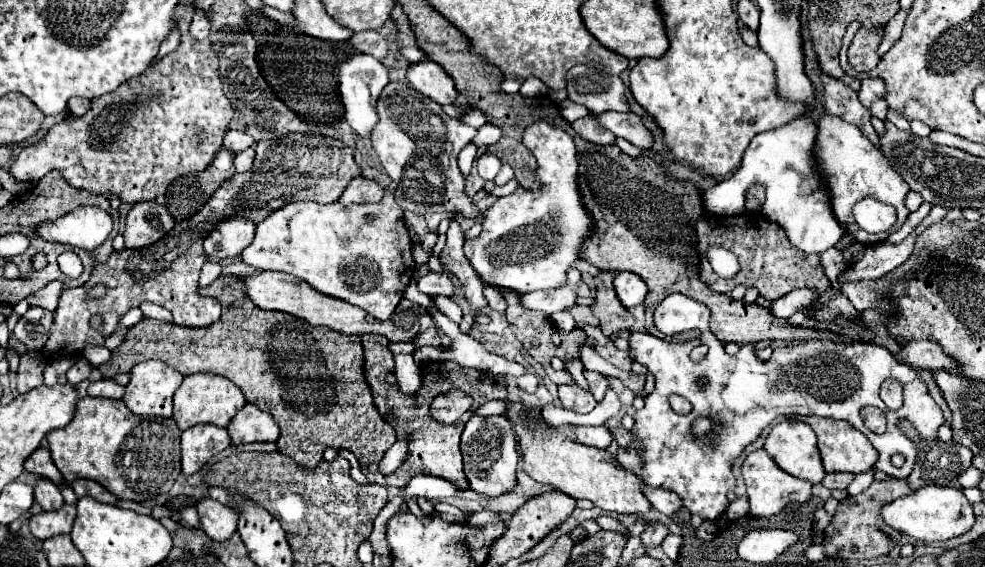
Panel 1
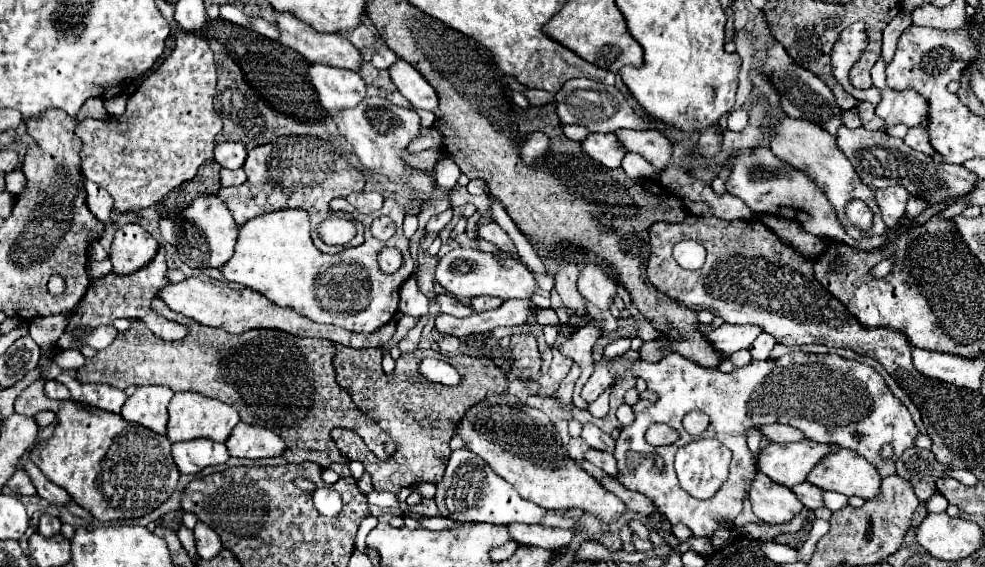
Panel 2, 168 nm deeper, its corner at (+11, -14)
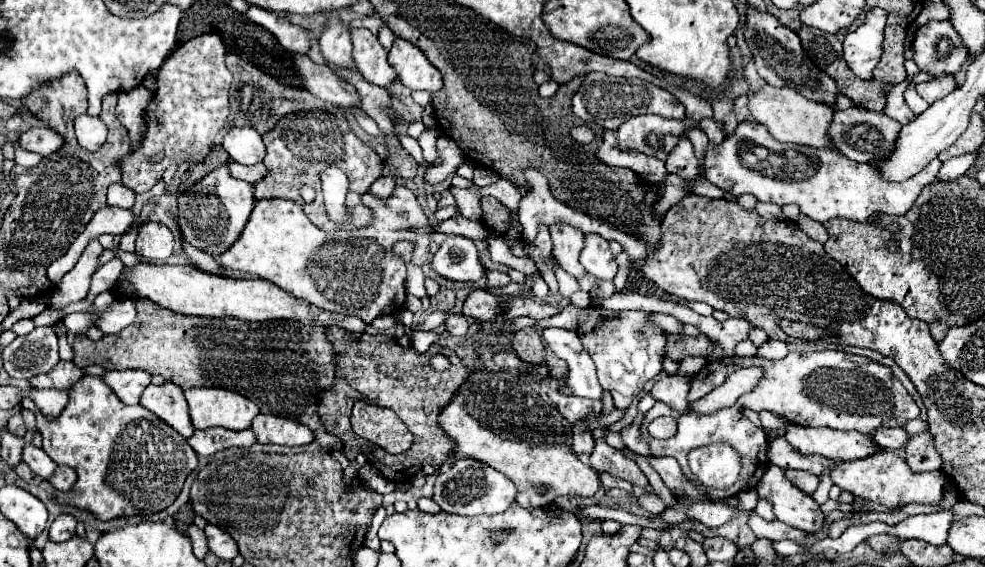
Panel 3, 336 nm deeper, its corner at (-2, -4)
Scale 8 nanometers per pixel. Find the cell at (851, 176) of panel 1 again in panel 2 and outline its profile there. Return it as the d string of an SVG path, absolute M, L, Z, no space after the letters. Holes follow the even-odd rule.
M784 117L784 119L774 127L774 135L772 135L770 149L774 151L774 155L776 155L780 161L784 161L784 163L796 167L798 171L802 171L802 173L806 173L810 179L814 179L814 183L826 193L828 201L830 201L832 207L836 209L838 221L843 224L844 231L846 231L852 239L860 241L860 239L864 237L864 231L858 231L858 229L850 227L850 223L846 217L844 205L846 205L850 199L854 199L854 197L862 199L862 201L874 211L872 235L886 235L888 229L886 229L886 225L884 225L884 221L882 221L882 215L880 215L880 209L878 209L878 205L876 205L874 187L866 185L866 183L860 179L860 175L854 171L854 167L852 167L852 163L848 161L848 157L846 157L846 155L842 153L842 149L836 145L836 137L832 137L828 131L822 131L822 127L818 127L818 125L814 125L814 123L806 123L804 119L798 121L798 119Z

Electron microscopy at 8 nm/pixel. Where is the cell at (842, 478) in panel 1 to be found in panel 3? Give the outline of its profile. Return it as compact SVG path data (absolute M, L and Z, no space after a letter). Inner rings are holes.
M787 469L785 477L807 495L811 495L817 489L817 483L819 483L817 475L809 473L809 471L799 471L799 469Z

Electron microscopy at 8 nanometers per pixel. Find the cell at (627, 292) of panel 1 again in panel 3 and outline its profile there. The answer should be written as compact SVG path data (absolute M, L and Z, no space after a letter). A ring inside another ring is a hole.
M595 233L585 235L585 245L581 249L581 265L597 279L613 279L617 273L617 263L609 249L609 241Z

